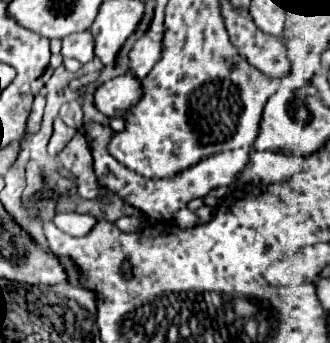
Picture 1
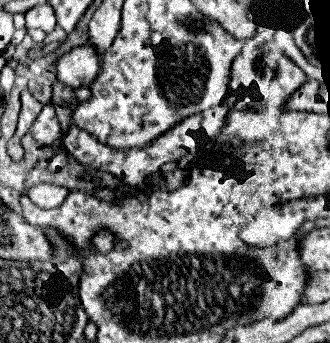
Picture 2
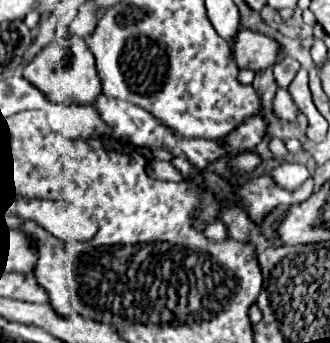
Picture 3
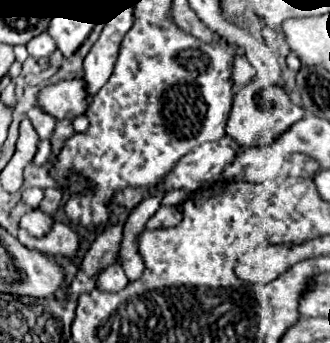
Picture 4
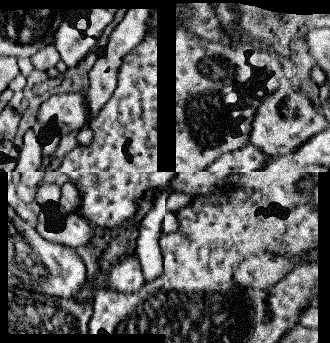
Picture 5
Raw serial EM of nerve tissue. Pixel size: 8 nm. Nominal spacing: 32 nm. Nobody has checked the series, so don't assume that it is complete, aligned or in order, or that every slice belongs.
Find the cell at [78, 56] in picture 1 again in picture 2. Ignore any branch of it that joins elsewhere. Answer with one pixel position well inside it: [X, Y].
[42, 18]

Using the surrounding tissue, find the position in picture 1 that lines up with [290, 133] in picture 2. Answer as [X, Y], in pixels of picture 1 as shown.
[319, 176]

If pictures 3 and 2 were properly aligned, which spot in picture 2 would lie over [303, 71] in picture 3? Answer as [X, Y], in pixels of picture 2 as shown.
[24, 91]

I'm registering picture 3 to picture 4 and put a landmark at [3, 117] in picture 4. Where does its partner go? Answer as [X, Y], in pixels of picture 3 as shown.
[322, 66]

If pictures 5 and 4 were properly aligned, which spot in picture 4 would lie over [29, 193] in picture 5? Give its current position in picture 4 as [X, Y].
[11, 198]

